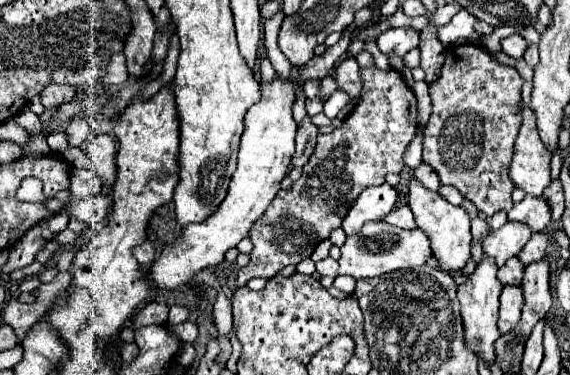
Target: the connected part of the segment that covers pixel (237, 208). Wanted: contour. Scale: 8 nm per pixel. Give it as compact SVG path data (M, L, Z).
M279 76L269 86L261 84L261 102L251 106L245 116L245 130L241 136L241 150L237 170L231 176L229 190L215 214L201 224L189 224L181 230L181 238L171 246L165 246L161 256L151 266L151 278L159 288L177 288L191 280L199 270L213 268L223 262L229 248L237 246L251 230L251 224L267 210L275 194L281 188L281 180L291 170L291 156L295 152L297 124L291 116L295 102L293 78L283 82Z

